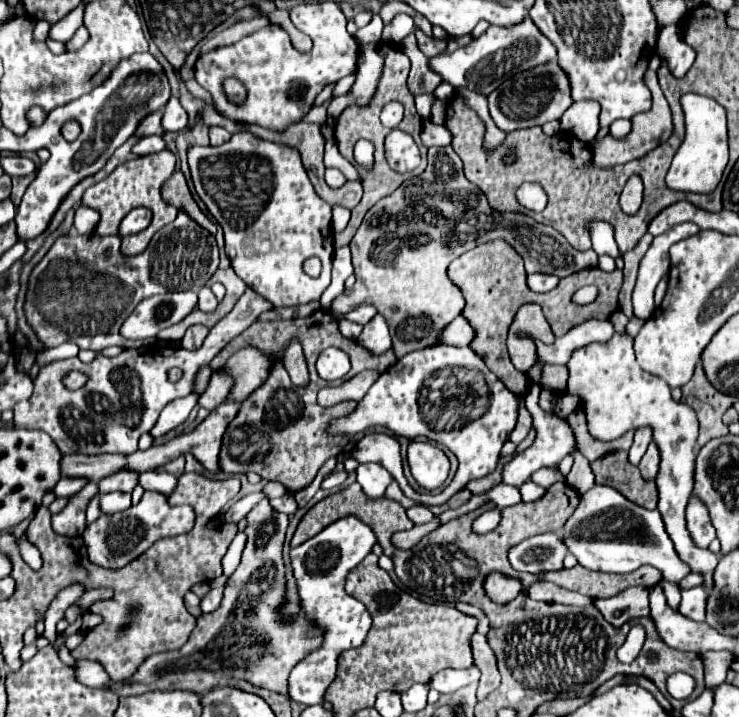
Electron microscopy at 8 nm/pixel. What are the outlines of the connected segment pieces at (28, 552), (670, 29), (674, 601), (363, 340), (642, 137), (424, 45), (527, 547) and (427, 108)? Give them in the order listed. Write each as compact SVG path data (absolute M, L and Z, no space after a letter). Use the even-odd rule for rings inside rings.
M28 531L22 533L20 537L20 553L22 553L22 559L32 567L32 569L40 569L42 567L42 557L40 557L40 551L34 543L28 541Z
M668 25L660 31L656 53L666 61L674 77L684 77L686 71L692 67L694 55L696 55L694 49L686 45L678 25Z
M662 580L659 585L664 589L668 605L674 610L678 611L681 601L681 591L677 583Z
M378 315L364 327L360 337L356 339L364 349L368 349L372 355L382 355L386 353L392 343L390 343L390 333L386 323L378 323Z
M646 71L644 75L644 83L652 93L652 109L638 113L632 117L632 131L626 139L614 139L610 135L606 135L600 143L596 143L594 147L594 165L597 167L611 167L616 164L626 164L632 160L637 160L646 155L650 150L653 150L656 145L665 142L670 133L672 133L672 113L668 107L666 97L662 95L662 89L658 85L658 77L654 71Z
M414 27L414 35L418 39L418 47L420 51L426 55L426 57L436 57L438 53L444 51L446 47L446 41L440 41L440 39L434 39L434 37L428 37L418 27Z
M534 535L508 551L508 561L516 571L546 573L560 571L566 555L566 547L558 535Z
M420 94L415 97L416 110L422 119L430 118L433 102L434 96L431 94Z

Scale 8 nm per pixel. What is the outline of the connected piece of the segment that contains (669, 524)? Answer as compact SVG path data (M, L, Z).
M614 333L614 337L606 343L590 343L582 349L576 349L566 363L568 367L568 383L562 393L578 395L584 401L584 413L588 421L588 433L598 441L612 441L622 437L626 431L636 431L642 427L650 427L654 431L654 443L660 451L660 471L656 477L660 501L658 511L666 523L666 531L674 543L678 557L690 565L692 573L700 573L704 577L704 587L708 593L714 589L714 567L718 563L718 555L708 549L694 547L690 533L686 531L684 509L692 495L694 485L694 459L696 459L696 439L698 439L698 419L696 411L676 401L670 395L670 387L660 377L646 373L634 357L634 339L626 333Z

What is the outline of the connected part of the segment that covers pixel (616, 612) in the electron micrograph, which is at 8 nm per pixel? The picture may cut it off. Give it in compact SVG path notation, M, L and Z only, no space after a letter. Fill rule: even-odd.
M630 587L616 597L594 599L594 607L614 625L614 629L618 629L632 618L650 616L649 589Z

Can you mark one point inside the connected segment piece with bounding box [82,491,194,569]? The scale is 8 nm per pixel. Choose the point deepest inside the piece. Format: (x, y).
(113, 540)

